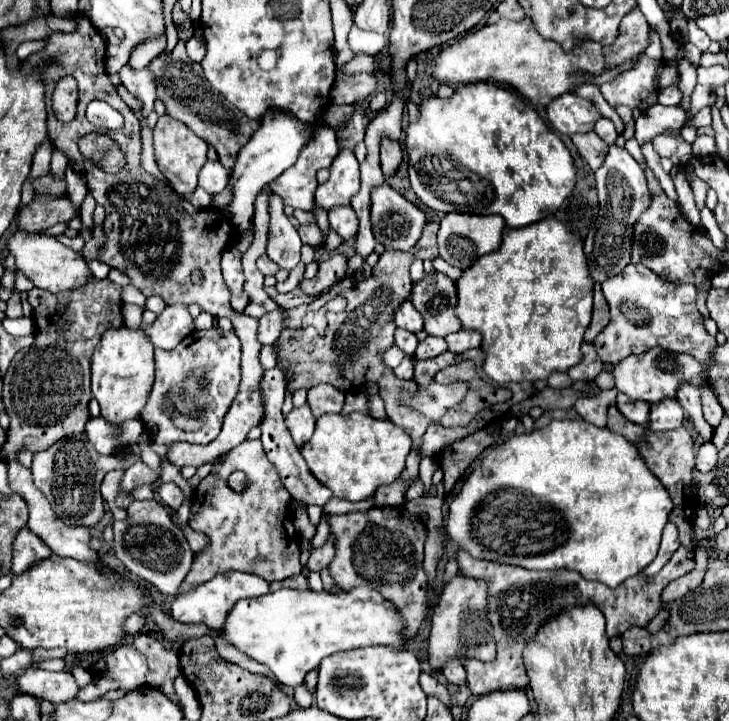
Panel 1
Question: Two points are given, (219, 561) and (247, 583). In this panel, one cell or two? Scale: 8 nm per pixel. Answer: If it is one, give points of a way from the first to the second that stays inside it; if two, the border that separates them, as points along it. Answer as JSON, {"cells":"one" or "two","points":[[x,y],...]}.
{"cells":"two","points":[[202,583],[230,570],[256,574],[256,576],[260,576],[260,578],[269,583]]}

